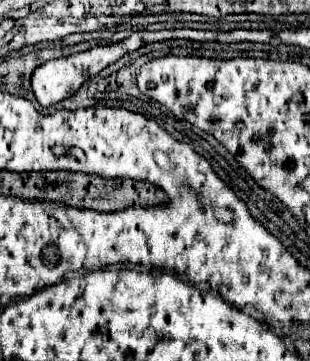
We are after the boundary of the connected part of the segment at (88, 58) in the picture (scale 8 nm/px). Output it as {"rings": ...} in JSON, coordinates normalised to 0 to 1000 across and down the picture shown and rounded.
{"rings":[[[429,97],[416,108],[397,108],[384,119],[358,119],[358,125],[332,125],[332,130],[300,130],[300,136],[281,136],[281,141],[261,141],[261,147],[242,147],[229,158],[203,158],[203,163],[171,163],[171,169],[152,169],[139,180],[126,180],[106,208],[100,208],[100,241],[106,241],[106,258],[119,269],[119,280],[132,285],[132,296],[171,296],[184,291],[190,280],[229,269],[235,258],[248,258],[248,247],[287,219],[287,213],[306,213],[319,197],[332,197],[345,180],[371,175],[377,163],[390,163],[397,152],[448,136],[461,125],[455,102],[448,97]]]}

